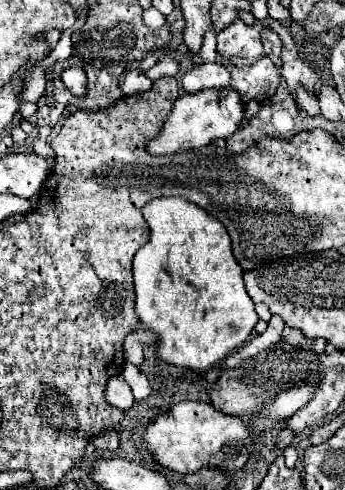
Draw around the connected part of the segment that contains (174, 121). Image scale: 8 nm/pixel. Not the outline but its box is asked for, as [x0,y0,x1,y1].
[147,90,245,154]

